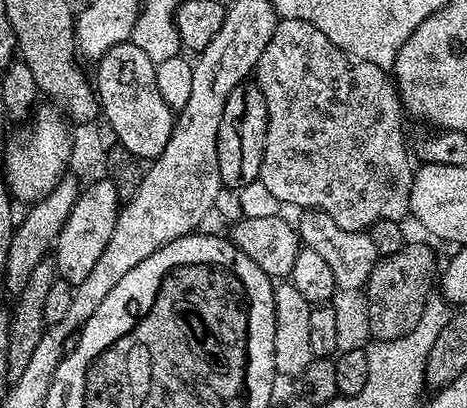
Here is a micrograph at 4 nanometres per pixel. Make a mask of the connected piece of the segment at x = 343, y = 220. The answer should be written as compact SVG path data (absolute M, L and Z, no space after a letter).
M280 18L274 28L274 36L270 36L270 44L266 44L262 56L258 60L254 71L256 87L265 98L266 112L268 113L268 127L266 128L265 152L262 156L259 185L264 185L264 190L272 198L285 202L288 206L300 206L301 211L321 210L326 216L332 217L342 228L347 230L367 231L378 220L394 220L400 222L409 217L410 188L412 187L412 175L414 162L410 157L410 146L404 143L404 122L406 115L400 104L400 92L396 89L396 83L390 77L389 71L378 64L363 62L357 58L351 58L342 48L330 44L314 24L306 24L306 20L294 20L293 18Z

